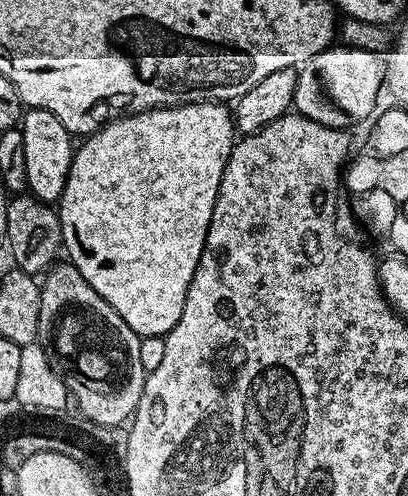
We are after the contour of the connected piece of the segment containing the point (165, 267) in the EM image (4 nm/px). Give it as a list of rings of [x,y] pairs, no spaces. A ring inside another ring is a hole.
[[[203,100],[201,104],[179,104],[177,106],[159,106],[149,108],[146,112],[137,112],[134,116],[123,116],[121,120],[112,120],[98,132],[85,137],[77,145],[74,161],[68,174],[68,182],[62,191],[62,199],[57,201],[56,211],[62,223],[62,243],[69,263],[84,274],[88,286],[132,326],[139,336],[165,336],[176,326],[180,314],[184,310],[184,302],[188,294],[188,286],[196,274],[196,266],[200,262],[200,254],[204,250],[204,242],[208,234],[208,226],[212,218],[212,210],[216,206],[216,198],[220,190],[220,178],[224,174],[224,166],[232,154],[236,143],[236,129],[231,109],[225,103]]]

